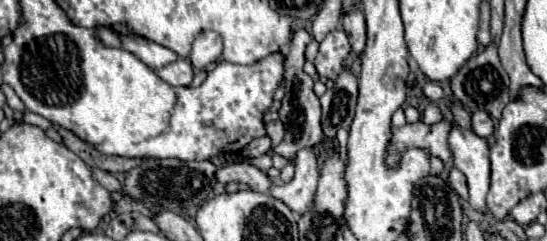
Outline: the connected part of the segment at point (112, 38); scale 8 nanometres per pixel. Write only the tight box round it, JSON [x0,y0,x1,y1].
[96,26,122,48]

